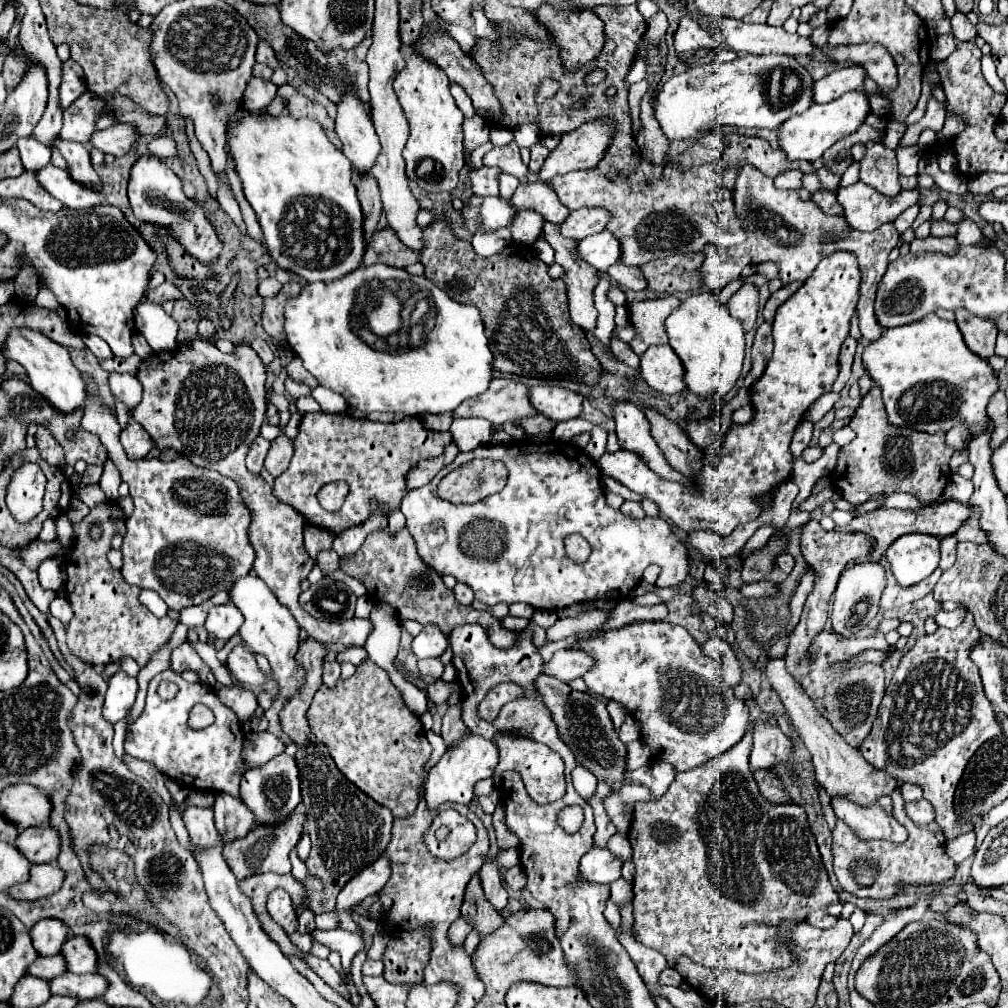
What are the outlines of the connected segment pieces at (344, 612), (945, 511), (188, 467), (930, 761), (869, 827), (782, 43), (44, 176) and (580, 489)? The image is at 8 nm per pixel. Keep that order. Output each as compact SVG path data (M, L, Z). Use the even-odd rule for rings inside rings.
M323 578L319 584L311 584L309 590L303 592L301 598L299 598L301 606L305 608L305 612L309 612L317 620L329 620L329 622L353 618L353 614L355 614L355 600L357 600L357 596L353 594L353 590L349 590L343 582L329 580L329 578Z
M949 500L949 502L937 504L937 506L927 506L927 508L917 510L917 512L879 508L875 512L867 512L867 514L861 514L861 516L853 518L847 526L835 526L835 530L839 530L839 532L863 532L863 534L871 536L875 542L873 542L873 554L869 554L869 560L879 562L881 556L885 554L885 550L889 548L889 544L893 544L899 536L919 532L919 534L933 534L933 536L943 538L943 536L953 534L969 518L971 512L973 510L967 504L961 504L957 500Z
M89 380L87 384L87 404L83 408L83 420L81 426L85 430L97 434L107 448L111 460L117 464L121 478L129 484L129 494L133 498L135 510L127 518L127 532L123 536L121 554L123 554L123 566L121 574L129 584L135 584L139 588L149 588L159 592L159 596L165 602L207 602L213 594L221 590L229 590L233 582L239 576L245 576L253 568L255 552L249 544L249 510L241 500L239 488L231 478L225 478L213 470L199 468L189 458L179 456L173 460L129 460L125 456L125 450L119 442L121 426L117 418L101 404L101 400L93 394L95 384Z
M967 614L957 628L939 628L933 636L919 638L901 658L879 706L873 730L859 748L873 768L885 770L897 782L915 782L923 788L925 800L935 808L935 822L945 834L945 842L971 832L971 826L955 824L955 786L975 750L1001 732L995 710L983 694L979 670L969 662L969 650L977 644L979 634L973 616ZM905 698L907 702L915 698L919 704L907 722L911 734L905 734Z
M833 796L831 806L837 818L847 822L863 840L877 838L901 844L907 838L907 830L901 824L897 824L897 820L891 816L889 796L873 802L873 806L861 806L845 796Z
M707 18L711 26L719 28L719 34L727 40L727 48L737 54L811 54L815 50L811 38L801 38L799 34L787 34L783 28L775 28L769 24L745 24L733 18Z
M51 164L37 172L37 182L41 182L43 190L47 190L53 198L63 202L63 206L67 208L89 208L103 202L101 192L73 182L67 170L55 168Z
M557 440L539 444L503 444L503 446L481 446L467 454L457 454L457 458L445 466L427 486L411 490L401 502L401 512L407 518L407 528L415 538L417 552L425 564L435 568L441 576L451 574L457 582L465 582L473 588L475 598L493 606L497 602L525 602L541 610L563 610L577 602L591 602L597 598L619 598L625 600L633 588L643 580L643 570L649 564L659 564L661 574L657 580L659 588L677 586L689 574L689 550L673 534L671 526L663 518L643 518L635 520L625 516L621 510L613 510L601 488L601 474L597 464L573 444L563 444ZM473 458L501 460L509 470L509 480L503 492L497 492L477 504L451 504L437 496L439 480L455 470L457 466ZM569 534L581 534L593 548L585 564L575 564L565 554L565 538Z

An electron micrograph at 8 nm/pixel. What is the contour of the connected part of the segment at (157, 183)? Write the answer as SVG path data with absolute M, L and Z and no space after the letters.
M141 154L137 158L129 172L127 198L137 220L149 222L153 226L163 226L189 256L193 256L201 264L213 264L219 260L221 240L217 238L211 222L205 218L203 208L183 194L181 180L161 158L151 154Z

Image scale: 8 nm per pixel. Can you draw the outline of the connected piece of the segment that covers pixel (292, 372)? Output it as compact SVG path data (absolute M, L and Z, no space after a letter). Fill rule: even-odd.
M295 356L285 369L291 378L307 384L311 389L318 386L317 379L303 368L299 357Z

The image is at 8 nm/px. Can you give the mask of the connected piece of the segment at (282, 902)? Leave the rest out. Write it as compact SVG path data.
M273 890L269 894L267 912L287 934L293 934L297 930L297 914L293 910L291 896L285 890Z

